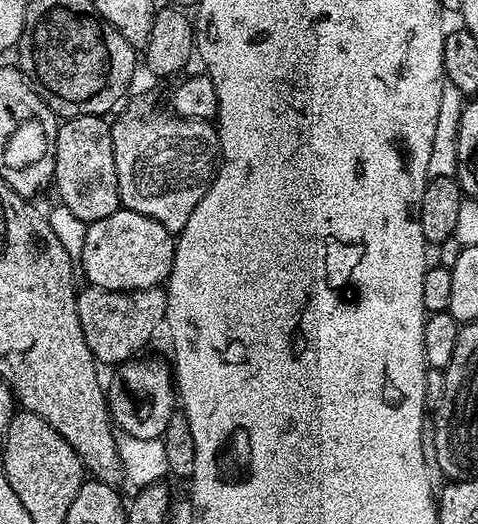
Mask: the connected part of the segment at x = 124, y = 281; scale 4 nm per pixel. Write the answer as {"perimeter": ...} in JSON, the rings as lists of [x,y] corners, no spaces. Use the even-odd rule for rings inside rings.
{"perimeter":[[[118,209],[108,218],[99,218],[99,222],[88,224],[87,239],[83,241],[83,258],[79,268],[85,271],[90,285],[95,288],[106,288],[109,292],[133,292],[135,289],[151,289],[160,287],[170,274],[174,264],[174,246],[176,239],[159,222],[150,216],[137,214],[129,209]]]}

